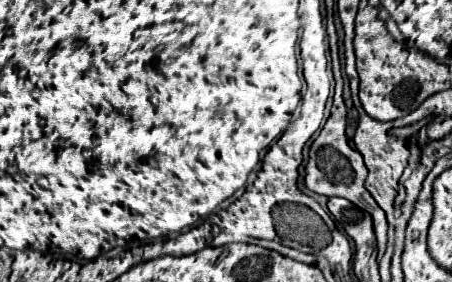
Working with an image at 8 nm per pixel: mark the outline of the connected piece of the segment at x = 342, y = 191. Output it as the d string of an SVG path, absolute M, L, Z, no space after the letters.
M341 89L335 91L333 97L333 107L331 107L331 117L327 119L329 127L323 127L315 141L309 147L309 161L305 165L305 187L313 193L325 195L325 197L345 197L349 199L353 205L357 205L359 209L367 211L373 217L373 225L375 225L375 235L377 235L377 249L379 249L379 259L385 253L385 245L387 245L387 219L385 219L385 211L375 203L375 199L371 197L371 193L365 189L365 177L367 177L367 167L363 163L363 157L357 149L351 149L345 137L345 103L341 97Z

